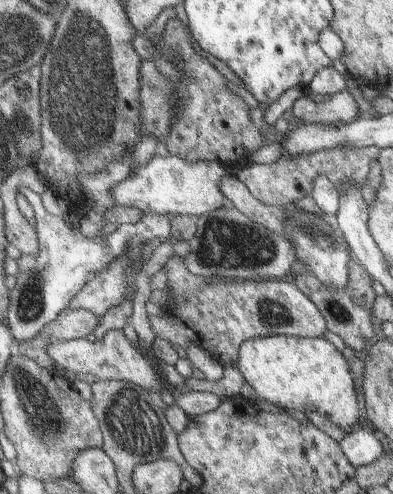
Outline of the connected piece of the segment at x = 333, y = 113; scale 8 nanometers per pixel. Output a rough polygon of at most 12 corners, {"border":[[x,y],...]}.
{"border":[[346,89],[319,104],[307,94],[290,110],[304,123],[351,123],[360,118]]}

